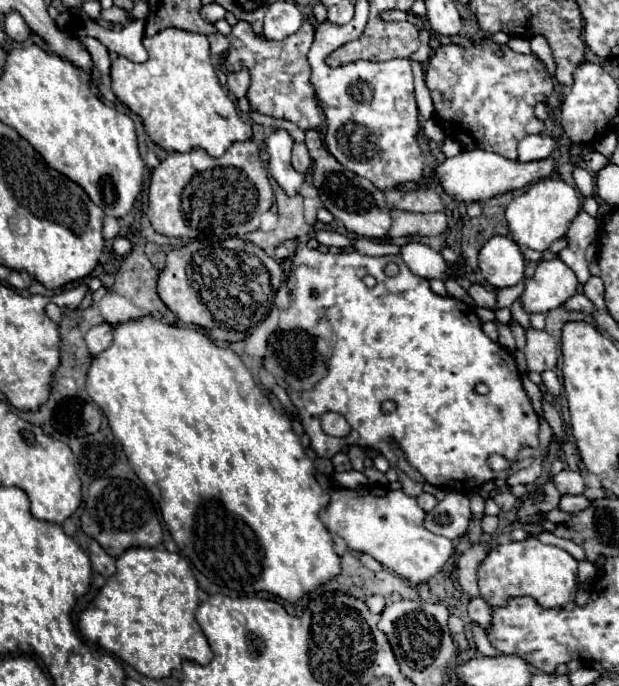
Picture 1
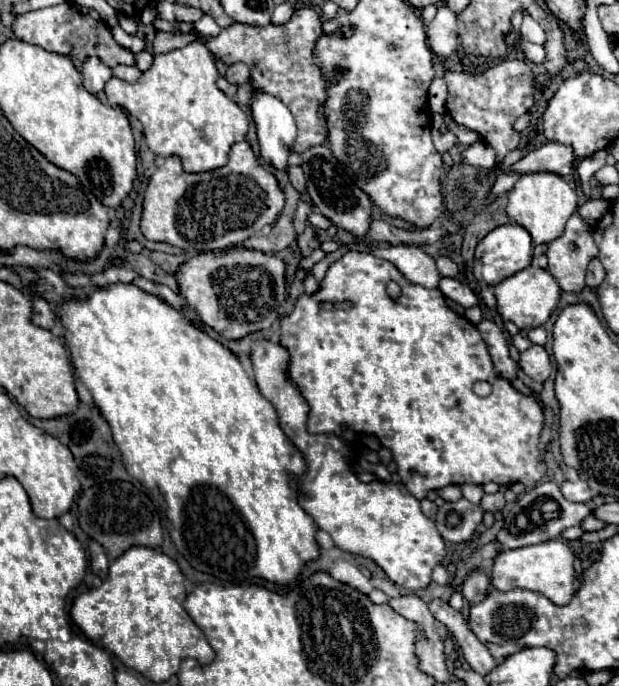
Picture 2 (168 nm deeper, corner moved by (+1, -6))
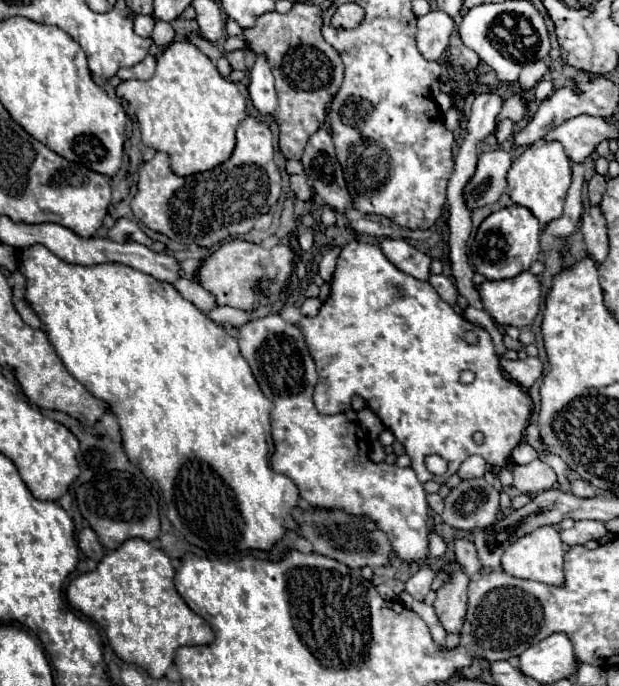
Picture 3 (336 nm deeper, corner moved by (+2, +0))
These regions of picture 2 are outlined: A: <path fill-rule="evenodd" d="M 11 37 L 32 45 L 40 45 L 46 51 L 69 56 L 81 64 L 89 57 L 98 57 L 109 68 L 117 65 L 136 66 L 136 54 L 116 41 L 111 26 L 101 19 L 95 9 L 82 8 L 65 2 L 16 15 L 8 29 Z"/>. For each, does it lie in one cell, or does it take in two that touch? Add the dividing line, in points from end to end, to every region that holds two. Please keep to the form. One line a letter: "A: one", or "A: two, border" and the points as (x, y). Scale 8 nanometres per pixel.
A: one

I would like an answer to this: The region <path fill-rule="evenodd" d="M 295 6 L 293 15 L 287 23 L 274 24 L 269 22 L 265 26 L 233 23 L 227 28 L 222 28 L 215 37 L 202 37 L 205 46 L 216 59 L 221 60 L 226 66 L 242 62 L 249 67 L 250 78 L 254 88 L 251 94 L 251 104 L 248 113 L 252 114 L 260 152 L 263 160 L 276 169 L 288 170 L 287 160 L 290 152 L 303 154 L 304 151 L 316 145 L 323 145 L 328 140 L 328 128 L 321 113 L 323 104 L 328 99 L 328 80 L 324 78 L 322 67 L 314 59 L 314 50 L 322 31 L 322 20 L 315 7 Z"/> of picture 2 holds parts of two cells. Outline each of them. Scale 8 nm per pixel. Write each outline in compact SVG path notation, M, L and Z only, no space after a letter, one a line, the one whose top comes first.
M295 6L293 15L287 23L265 26L233 23L222 28L215 37L202 37L205 46L216 59L226 66L242 62L249 67L253 88L269 93L285 104L297 127L295 141L290 145L290 152L303 154L316 145L323 145L328 140L328 128L321 113L323 104L328 99L328 80L324 78L322 67L314 59L314 50L322 31L322 20L315 7Z
M254 88L248 113L252 114L263 160L276 169L288 170L290 145L297 127L293 115L280 99Z

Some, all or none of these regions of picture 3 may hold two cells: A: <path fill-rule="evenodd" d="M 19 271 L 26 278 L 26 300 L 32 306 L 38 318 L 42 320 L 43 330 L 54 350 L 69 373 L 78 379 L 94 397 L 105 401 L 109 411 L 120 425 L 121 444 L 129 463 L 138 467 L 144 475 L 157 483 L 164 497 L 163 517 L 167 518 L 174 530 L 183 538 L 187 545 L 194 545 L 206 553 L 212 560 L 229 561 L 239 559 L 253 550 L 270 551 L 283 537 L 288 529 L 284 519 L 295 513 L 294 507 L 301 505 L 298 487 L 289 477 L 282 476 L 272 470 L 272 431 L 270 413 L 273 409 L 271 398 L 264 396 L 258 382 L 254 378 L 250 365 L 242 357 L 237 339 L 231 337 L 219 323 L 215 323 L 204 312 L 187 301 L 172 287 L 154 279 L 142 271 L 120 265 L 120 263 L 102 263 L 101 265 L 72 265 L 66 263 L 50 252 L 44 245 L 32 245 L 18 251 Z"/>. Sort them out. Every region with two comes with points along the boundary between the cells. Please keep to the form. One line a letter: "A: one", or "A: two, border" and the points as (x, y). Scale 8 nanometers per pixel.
A: one

